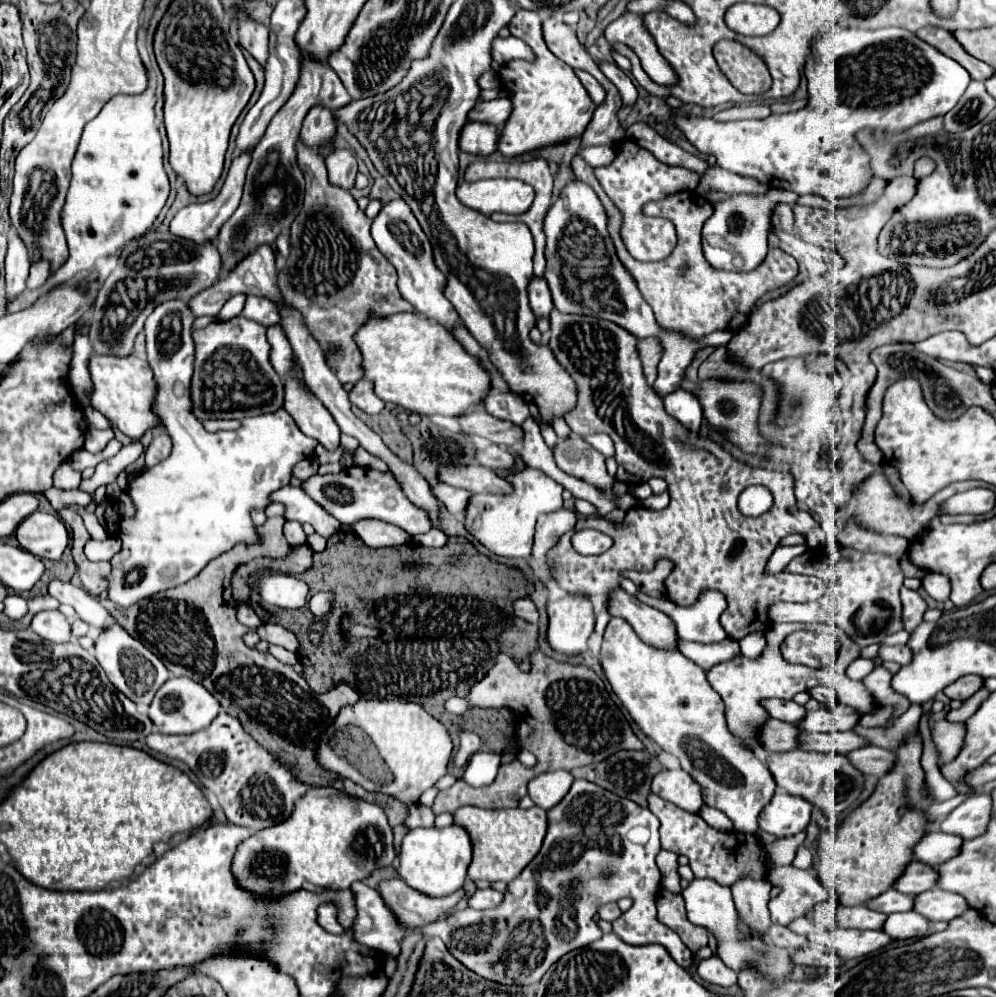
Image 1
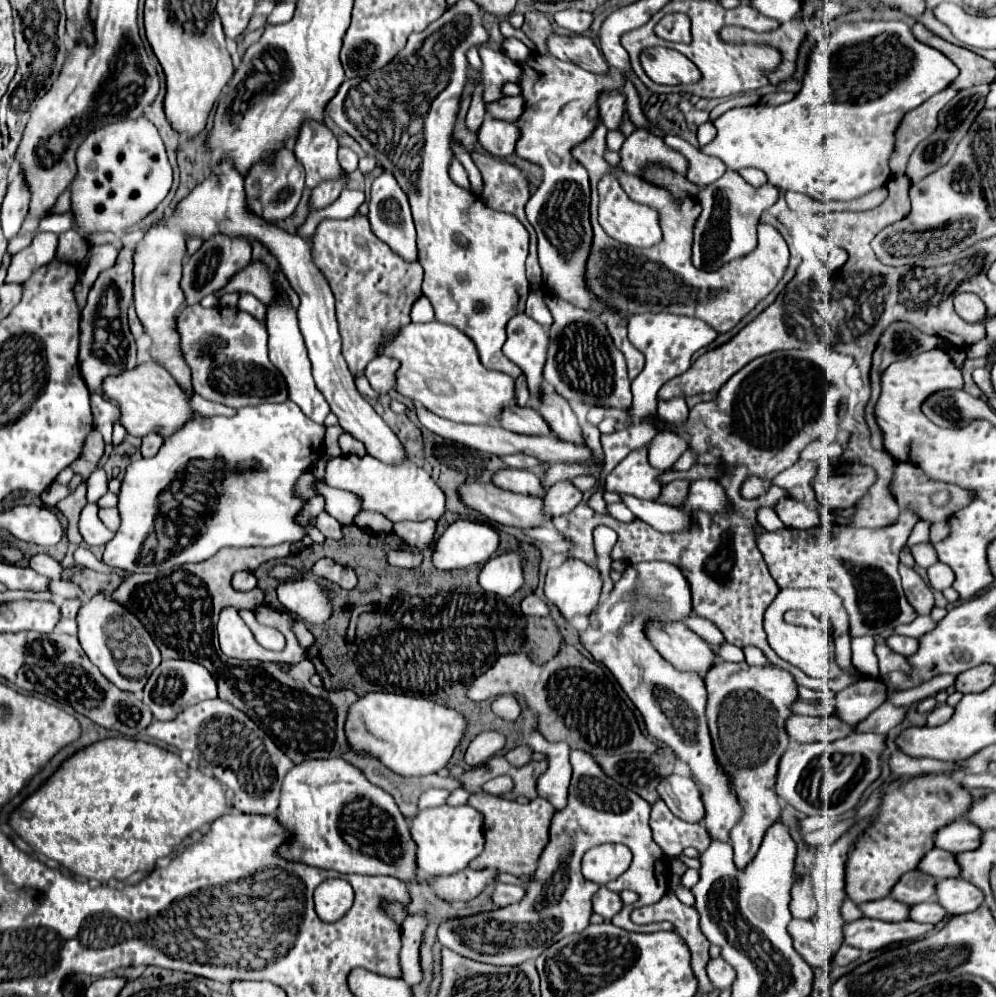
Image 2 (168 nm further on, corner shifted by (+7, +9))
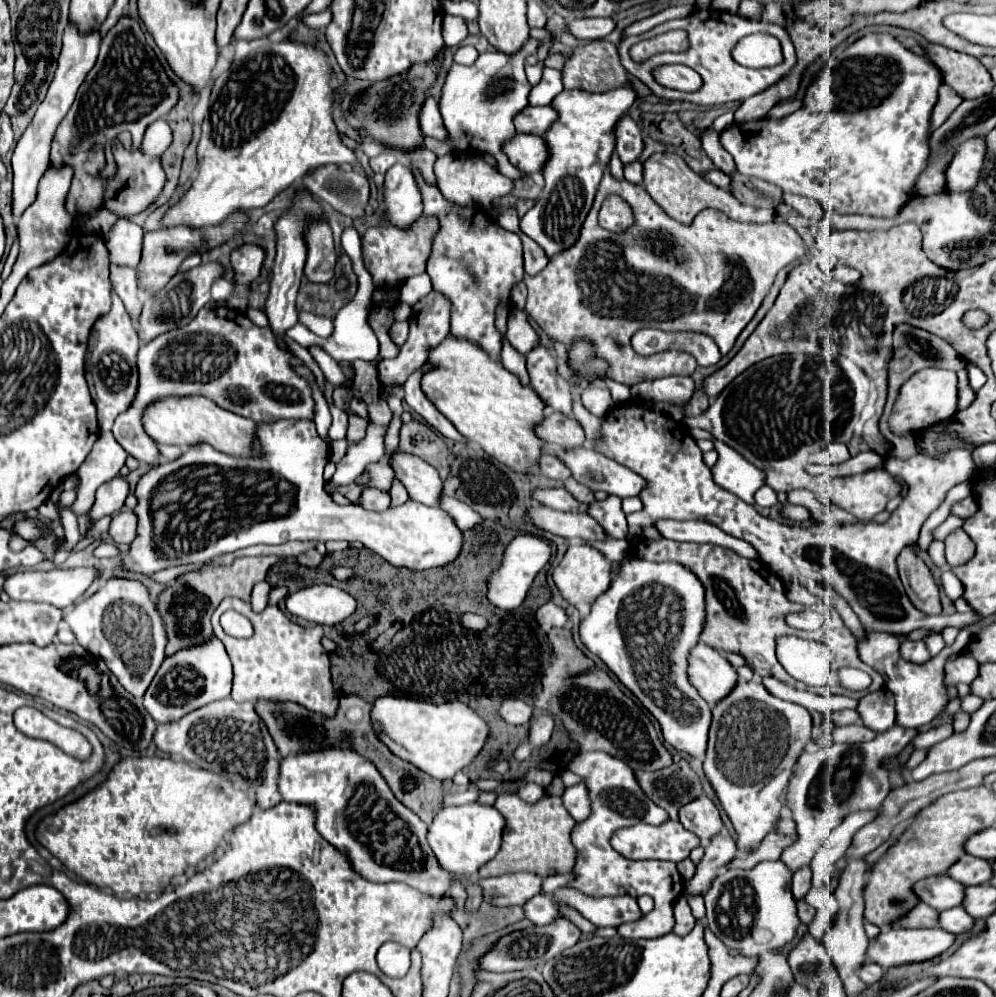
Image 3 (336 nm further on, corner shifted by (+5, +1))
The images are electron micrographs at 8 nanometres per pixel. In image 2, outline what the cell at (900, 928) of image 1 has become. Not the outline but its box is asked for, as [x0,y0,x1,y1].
[911,901,949,925]

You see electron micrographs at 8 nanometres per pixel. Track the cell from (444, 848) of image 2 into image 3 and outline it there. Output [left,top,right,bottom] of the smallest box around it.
[427,803,505,877]

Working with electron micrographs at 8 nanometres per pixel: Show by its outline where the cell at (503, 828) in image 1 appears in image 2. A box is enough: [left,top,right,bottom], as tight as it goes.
[469,793,555,877]

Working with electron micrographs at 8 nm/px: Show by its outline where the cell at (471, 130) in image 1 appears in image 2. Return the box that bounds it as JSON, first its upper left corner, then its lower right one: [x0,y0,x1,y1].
[477,117,519,157]

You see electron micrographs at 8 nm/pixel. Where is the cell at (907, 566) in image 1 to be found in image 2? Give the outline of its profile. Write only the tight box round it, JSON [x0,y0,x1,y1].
[911,541,939,569]

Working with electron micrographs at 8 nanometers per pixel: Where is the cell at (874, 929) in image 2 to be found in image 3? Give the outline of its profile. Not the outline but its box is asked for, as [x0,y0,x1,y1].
[867,927,955,967]

